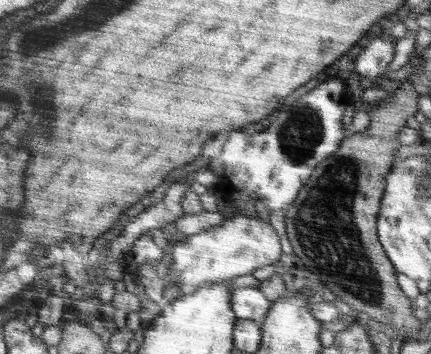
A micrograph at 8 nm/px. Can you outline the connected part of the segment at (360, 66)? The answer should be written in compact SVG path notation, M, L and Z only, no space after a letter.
M390 30L381 32L378 38L370 40L356 59L354 71L362 77L376 80L387 70L395 56L396 41L391 38Z

